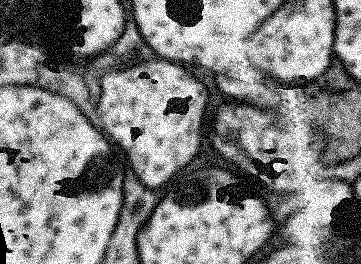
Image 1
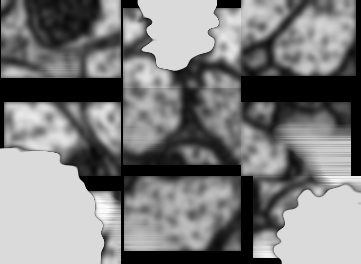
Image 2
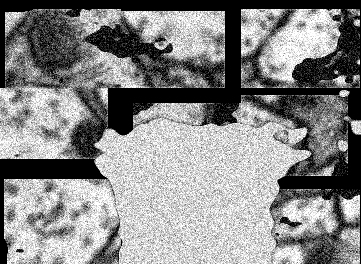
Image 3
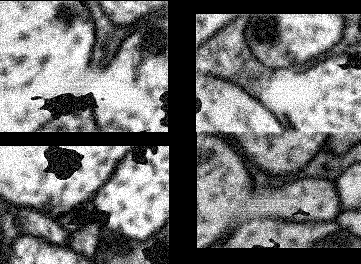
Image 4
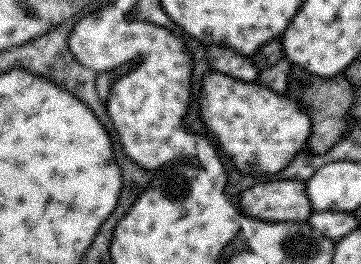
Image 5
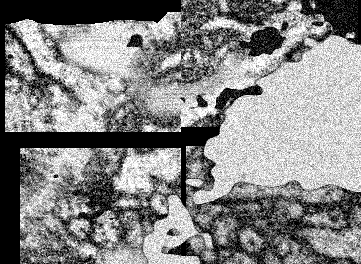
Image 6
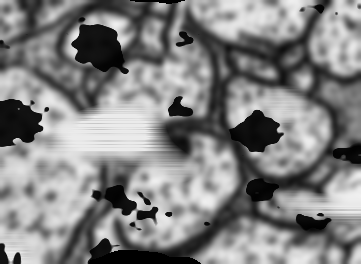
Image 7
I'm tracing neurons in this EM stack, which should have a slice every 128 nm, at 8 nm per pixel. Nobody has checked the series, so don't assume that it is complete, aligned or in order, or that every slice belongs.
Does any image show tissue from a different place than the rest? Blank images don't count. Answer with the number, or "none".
6

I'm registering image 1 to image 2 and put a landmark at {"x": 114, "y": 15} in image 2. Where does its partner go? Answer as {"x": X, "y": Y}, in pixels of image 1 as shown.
{"x": 95, "y": 32}

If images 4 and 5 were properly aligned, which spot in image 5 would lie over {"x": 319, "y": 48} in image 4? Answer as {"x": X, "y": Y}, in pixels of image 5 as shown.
{"x": 133, "y": 54}

